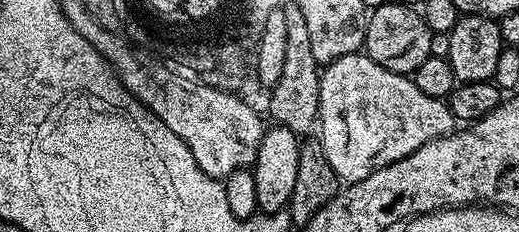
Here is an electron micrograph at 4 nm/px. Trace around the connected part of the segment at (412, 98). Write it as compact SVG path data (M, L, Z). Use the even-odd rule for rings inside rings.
M360 51L341 56L321 70L318 116L322 153L334 176L346 185L366 179L377 170L406 158L424 143L449 136L456 127L449 104L443 98L424 95L407 74L390 71Z

